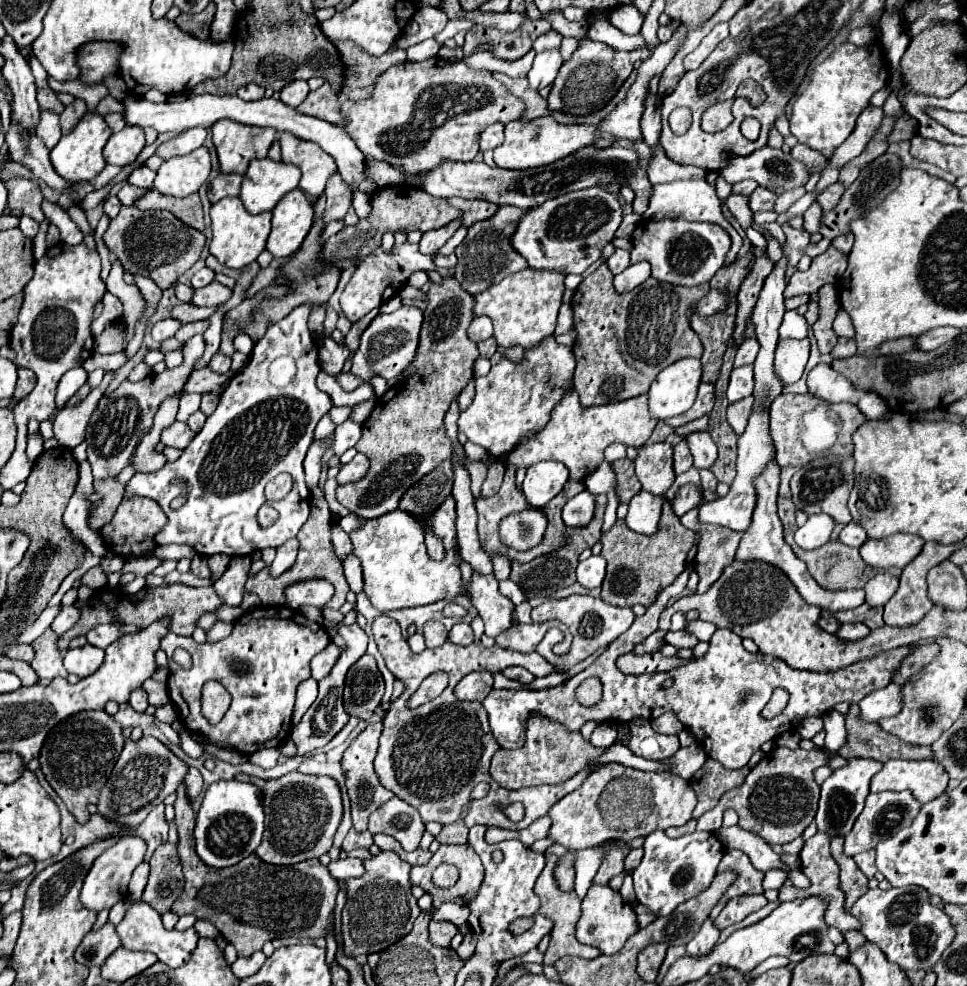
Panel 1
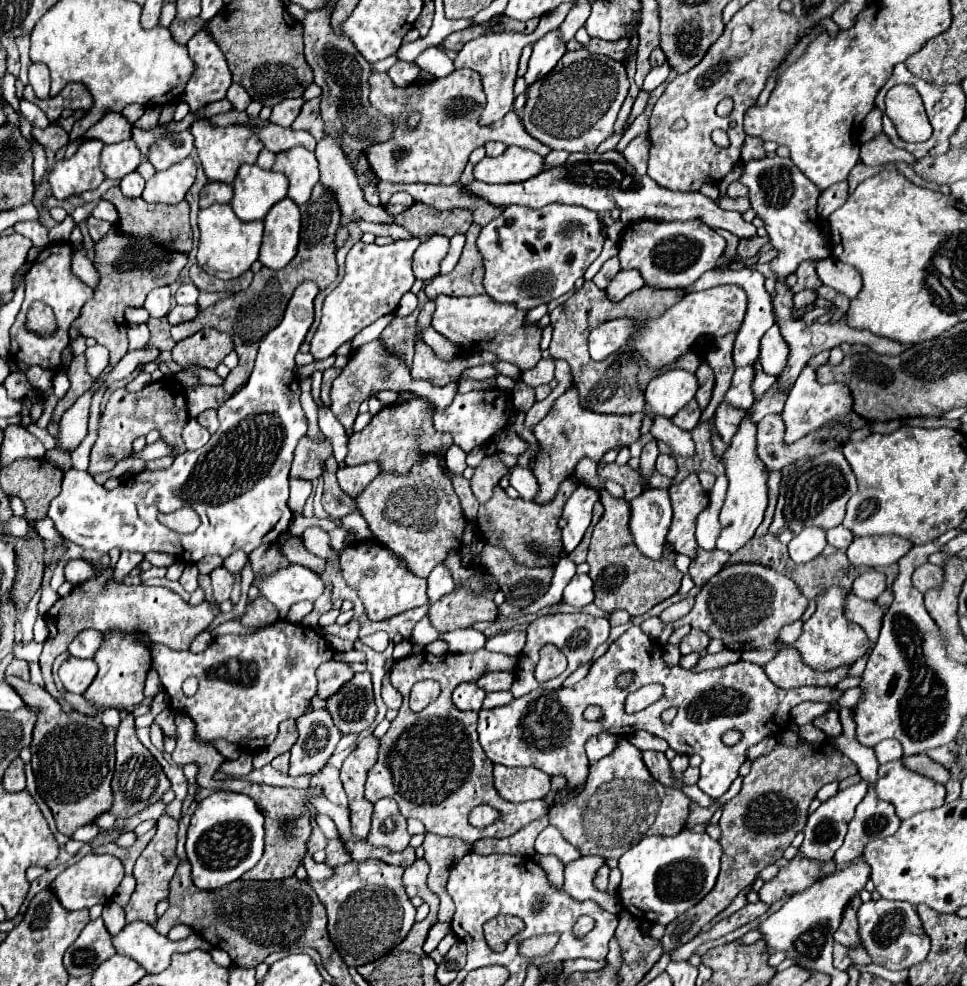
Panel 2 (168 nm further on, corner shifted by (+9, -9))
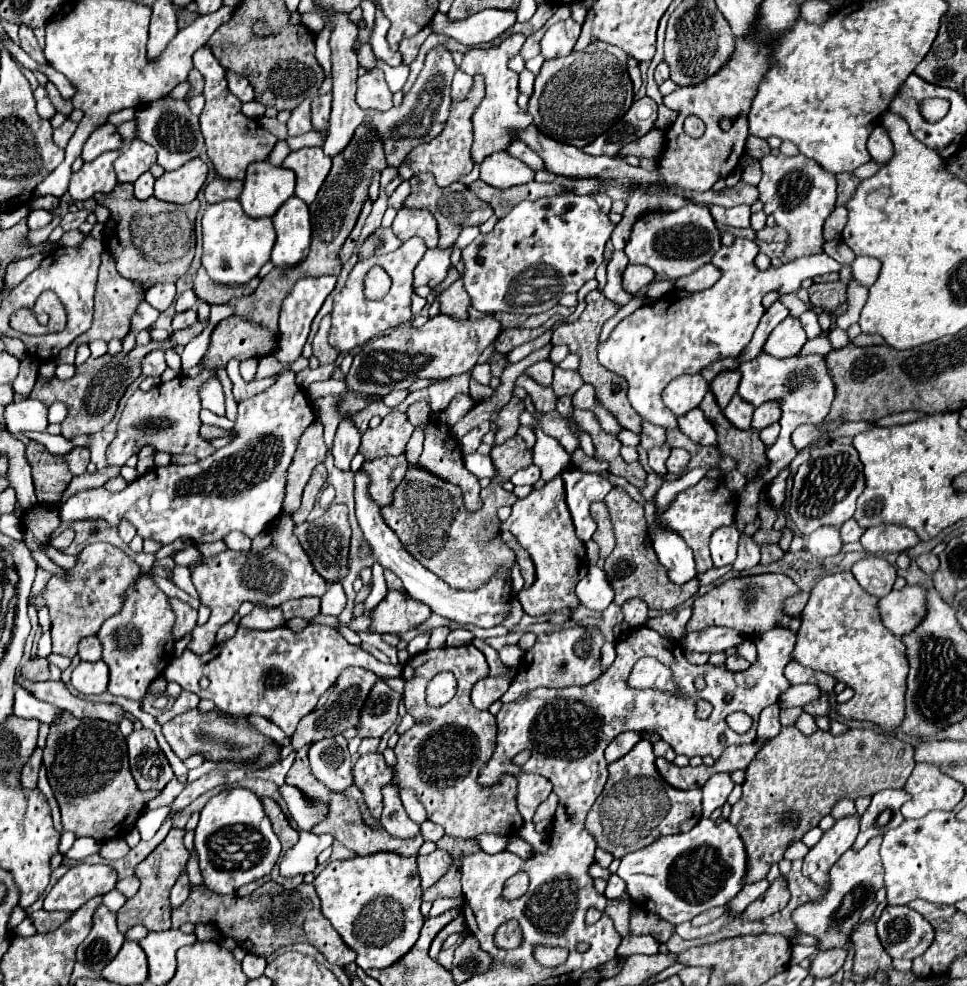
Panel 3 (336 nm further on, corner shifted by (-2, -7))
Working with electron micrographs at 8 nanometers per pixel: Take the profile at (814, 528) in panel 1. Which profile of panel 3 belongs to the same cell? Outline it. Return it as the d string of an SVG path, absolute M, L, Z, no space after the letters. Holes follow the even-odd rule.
M823 526L817 528L813 534L807 536L807 550L817 558L829 558L839 554L843 546L843 540L839 536L839 528L835 526Z

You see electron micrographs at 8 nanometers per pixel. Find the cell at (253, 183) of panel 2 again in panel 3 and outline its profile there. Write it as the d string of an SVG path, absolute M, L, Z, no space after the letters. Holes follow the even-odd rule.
M253 162L247 168L245 188L239 196L243 212L251 218L273 216L277 208L293 196L295 174L265 162Z

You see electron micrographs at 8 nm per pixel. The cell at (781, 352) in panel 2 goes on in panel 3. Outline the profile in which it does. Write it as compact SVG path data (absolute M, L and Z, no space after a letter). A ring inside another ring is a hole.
M787 316L769 334L763 350L775 358L789 358L789 356L797 356L805 342L807 342L807 336L799 318Z

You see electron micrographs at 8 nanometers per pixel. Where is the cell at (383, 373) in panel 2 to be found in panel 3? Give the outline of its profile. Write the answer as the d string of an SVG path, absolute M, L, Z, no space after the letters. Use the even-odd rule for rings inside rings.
M351 418L343 420L339 424L339 430L335 434L335 442L333 442L333 448L331 448L333 458L335 458L335 466L339 470L349 470L349 464L359 450L359 442L361 442L361 434L351 424Z

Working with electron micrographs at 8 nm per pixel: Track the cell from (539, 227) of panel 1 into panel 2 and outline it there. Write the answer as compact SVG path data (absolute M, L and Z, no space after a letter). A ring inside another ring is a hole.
M548 204L538 210L526 206L506 206L502 214L482 228L478 238L478 250L484 258L484 288L496 302L514 302L518 308L534 308L542 302L550 302L566 292L570 292L578 278L584 276L588 266L598 258L604 246L604 234L600 218L594 210L584 206Z

